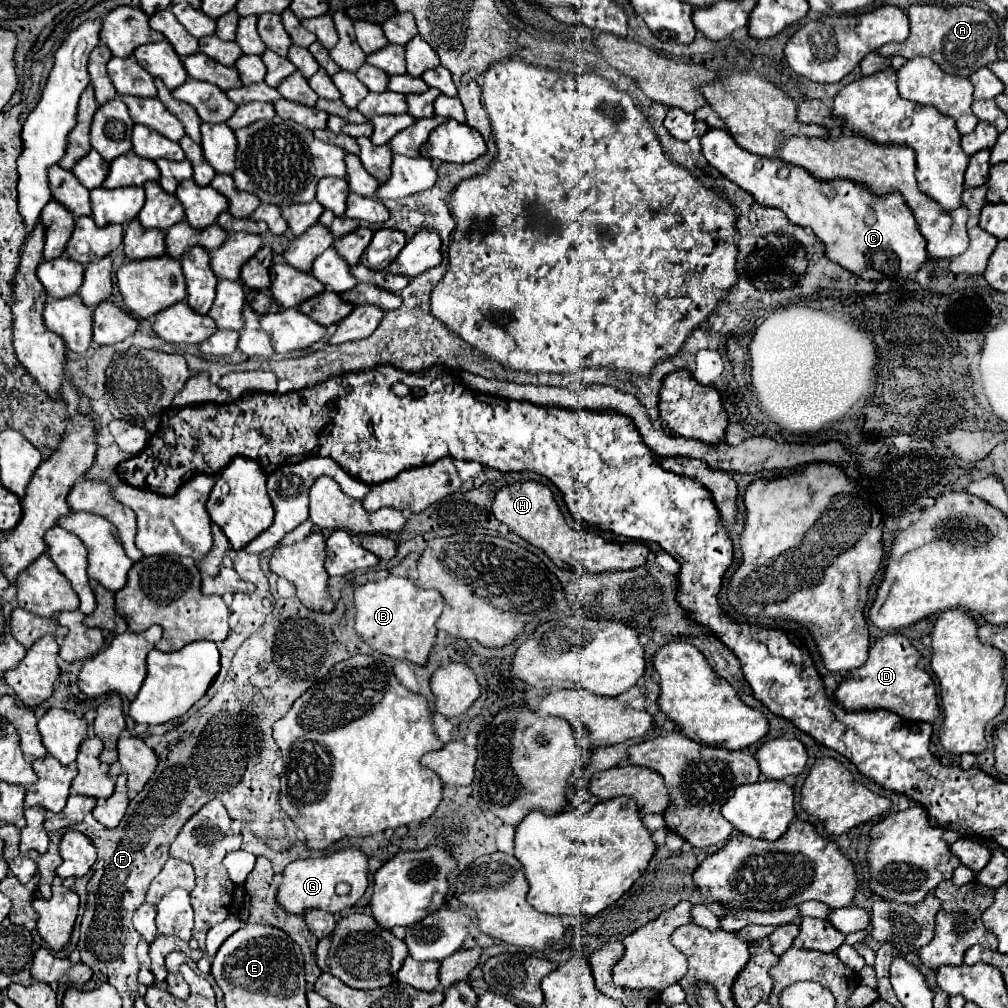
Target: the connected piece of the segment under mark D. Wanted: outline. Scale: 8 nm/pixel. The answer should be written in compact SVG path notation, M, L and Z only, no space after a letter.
M886 634L872 648L864 666L846 674L834 698L840 708L888 710L910 722L934 722L938 718L938 694L932 676L918 668L920 654L902 634Z

